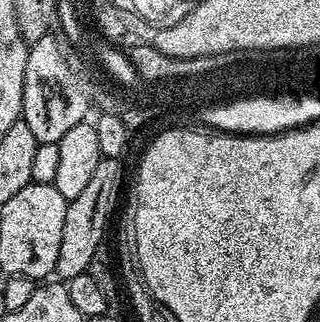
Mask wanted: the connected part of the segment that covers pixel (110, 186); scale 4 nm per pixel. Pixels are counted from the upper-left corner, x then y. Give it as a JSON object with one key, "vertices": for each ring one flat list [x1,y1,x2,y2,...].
{"vertices":[[103,158,100,160,97,164,97,172,93,172,93,180,89,180,85,192,81,192,81,196,68,201,65,214,65,232,61,234,61,252,57,254,57,264,54,268,54,273,56,275,60,274,60,279,66,280,73,276,88,273,90,262,97,256,98,250,105,246,103,237,107,234,107,225,110,224,111,217,115,214,115,205,121,202,120,185,121,180,125,177,125,166,123,170,123,164,118,158]]}

